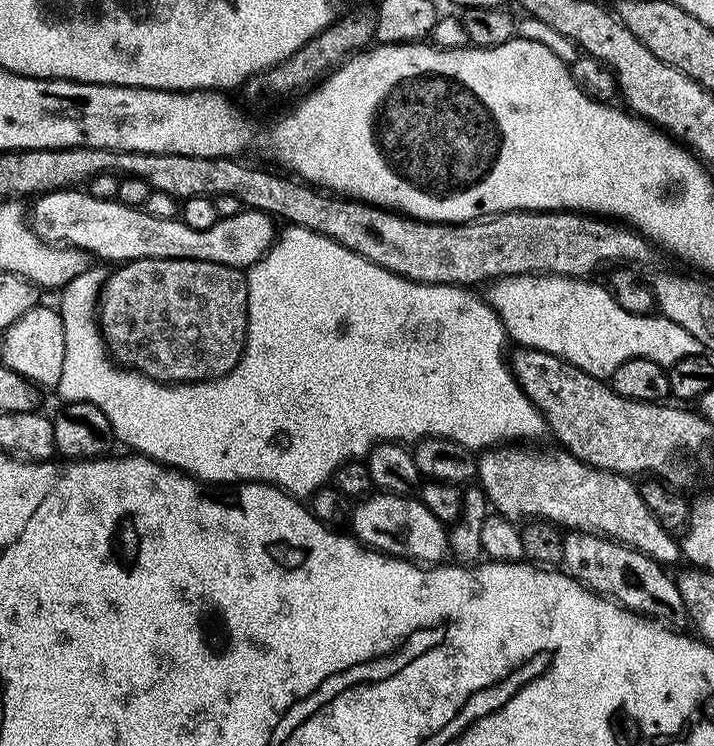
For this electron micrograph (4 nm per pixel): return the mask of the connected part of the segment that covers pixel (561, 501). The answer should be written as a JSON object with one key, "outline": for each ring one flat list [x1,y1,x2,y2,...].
{"outline":[[493,446,479,453,476,461,478,485,487,496,488,503,499,515,513,522,528,522,533,518,555,524,564,530,577,532,594,532,598,536,606,536,610,540,618,540,630,548,637,548,661,566,669,566,682,553,677,537,666,531,650,514,644,501,644,492,636,489,637,481,619,472,607,472,595,468,592,464,582,462,559,446,551,446,545,452,536,448,520,448,524,446]]}

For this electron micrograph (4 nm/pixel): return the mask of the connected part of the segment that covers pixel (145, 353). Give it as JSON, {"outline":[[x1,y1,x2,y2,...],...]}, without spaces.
{"outline":[[146,258,145,260,130,260,121,263,108,273,108,280,105,282,100,291,98,303,98,323,100,325,100,334,104,338,104,343,108,345,108,351,113,360,121,365,127,366,133,372,141,372,144,376,150,377,151,380,158,380,162,384,198,384,205,380,217,380,219,376,225,376,230,370,234,370,234,366,244,354,244,346,248,342,248,277,239,268,231,268,230,266,222,266,218,262,202,262,201,260,179,260,178,258]]}

